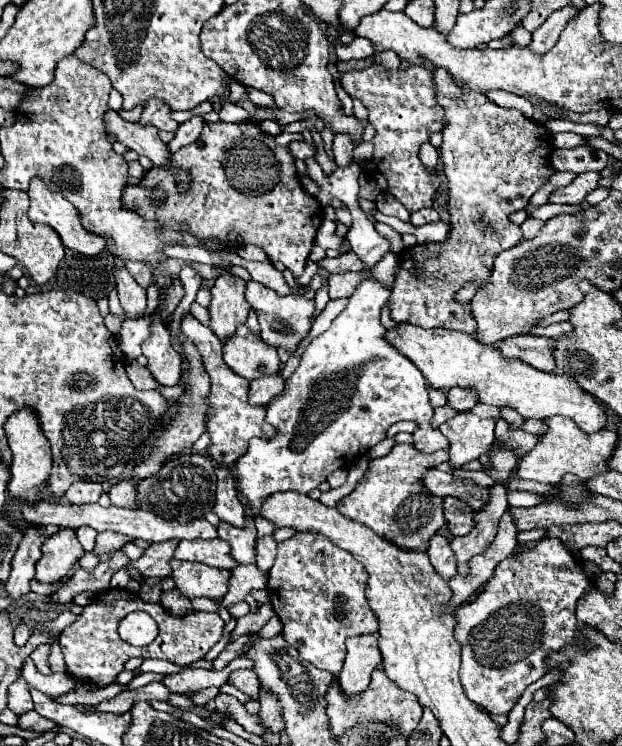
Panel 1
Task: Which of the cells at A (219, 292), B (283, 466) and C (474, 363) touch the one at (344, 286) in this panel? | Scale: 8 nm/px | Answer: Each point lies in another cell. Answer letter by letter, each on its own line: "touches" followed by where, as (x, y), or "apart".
A: apart
B: touches (356, 285)
C: apart

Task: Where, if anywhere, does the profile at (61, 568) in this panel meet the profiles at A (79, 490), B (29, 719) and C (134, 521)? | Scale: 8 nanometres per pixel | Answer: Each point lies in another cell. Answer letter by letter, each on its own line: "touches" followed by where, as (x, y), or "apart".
A: apart
B: apart
C: touches (68, 528)

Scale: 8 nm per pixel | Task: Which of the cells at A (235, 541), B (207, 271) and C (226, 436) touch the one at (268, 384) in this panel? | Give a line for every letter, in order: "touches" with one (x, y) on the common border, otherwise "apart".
A: apart
B: apart
C: touches (248, 399)

